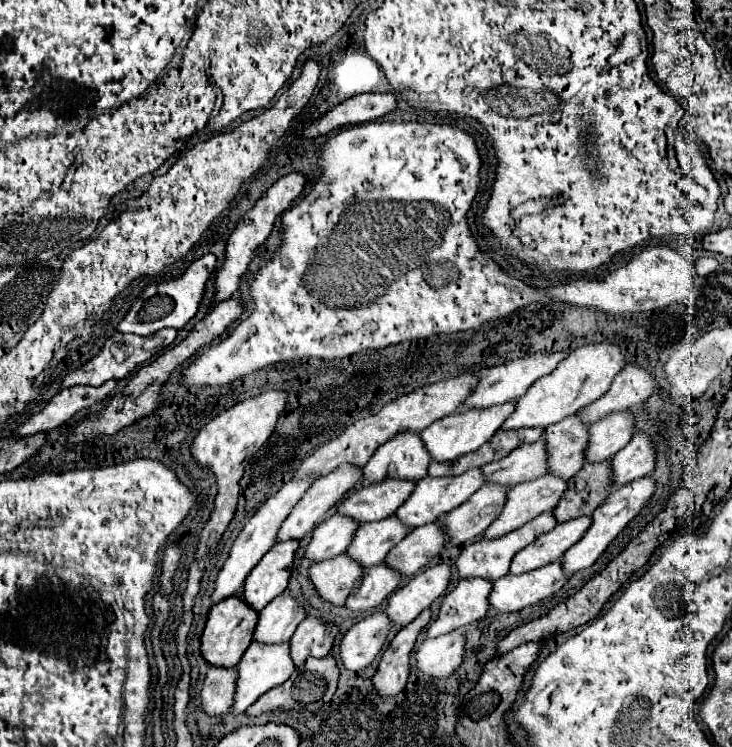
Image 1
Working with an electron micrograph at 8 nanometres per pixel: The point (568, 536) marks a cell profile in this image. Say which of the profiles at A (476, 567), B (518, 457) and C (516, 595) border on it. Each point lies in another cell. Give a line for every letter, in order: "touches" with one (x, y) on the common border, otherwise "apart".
A: touches (530, 544)
B: apart
C: touches (534, 569)

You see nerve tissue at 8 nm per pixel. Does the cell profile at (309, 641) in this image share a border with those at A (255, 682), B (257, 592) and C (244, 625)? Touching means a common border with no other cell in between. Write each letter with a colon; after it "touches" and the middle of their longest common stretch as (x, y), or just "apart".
A: touches (290, 655)
B: apart
C: apart

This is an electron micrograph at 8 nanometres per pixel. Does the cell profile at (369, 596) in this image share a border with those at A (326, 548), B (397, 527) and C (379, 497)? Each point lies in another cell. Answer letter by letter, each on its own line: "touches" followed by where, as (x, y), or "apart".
A: apart
B: touches (374, 565)
C: apart

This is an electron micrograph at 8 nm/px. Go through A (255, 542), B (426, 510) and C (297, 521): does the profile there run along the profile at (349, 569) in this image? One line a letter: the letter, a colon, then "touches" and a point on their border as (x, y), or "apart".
A: apart
B: apart
C: apart

